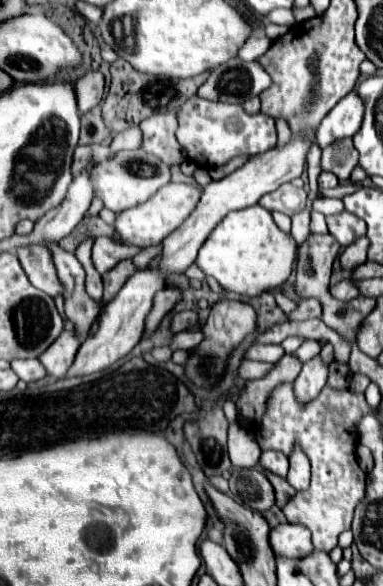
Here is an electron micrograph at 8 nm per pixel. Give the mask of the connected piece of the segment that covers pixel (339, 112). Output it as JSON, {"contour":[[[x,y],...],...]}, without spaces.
{"contour":[[[347,93],[347,97],[343,97],[343,101],[339,101],[339,105],[335,105],[335,109],[331,109],[331,113],[327,113],[327,117],[321,121],[317,129],[317,143],[327,147],[335,139],[353,137],[361,127],[363,109],[365,107],[359,93]]]}

